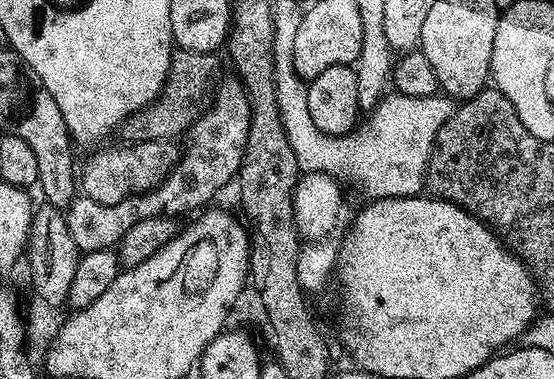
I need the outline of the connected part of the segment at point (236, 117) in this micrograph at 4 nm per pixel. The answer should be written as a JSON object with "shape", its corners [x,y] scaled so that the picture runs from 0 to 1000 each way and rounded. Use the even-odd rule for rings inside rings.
{"shape":[[[415,201],[397,227],[399,219],[390,230],[381,277],[361,311],[348,319],[332,356],[330,414],[278,501],[242,512],[206,544],[179,538],[152,517],[139,520],[125,541],[125,551],[116,557],[117,588],[121,602],[128,602],[128,633],[135,633],[141,662],[162,670],[173,660],[204,660],[229,602],[251,591],[251,580],[296,573],[318,578],[319,565],[334,565],[339,554],[361,557],[383,536],[377,530],[419,470],[422,478],[433,462],[435,425],[446,391],[446,348],[453,338],[449,259],[435,208],[426,201]]]}

